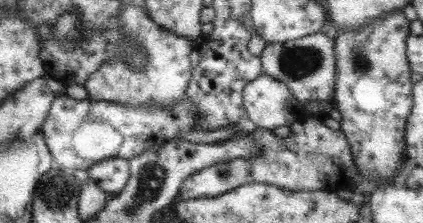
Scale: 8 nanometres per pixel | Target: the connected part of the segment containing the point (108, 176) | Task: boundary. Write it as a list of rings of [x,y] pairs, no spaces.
[[[105,159],[93,163],[88,169],[88,177],[107,193],[118,194],[130,176],[130,165],[125,159]]]

